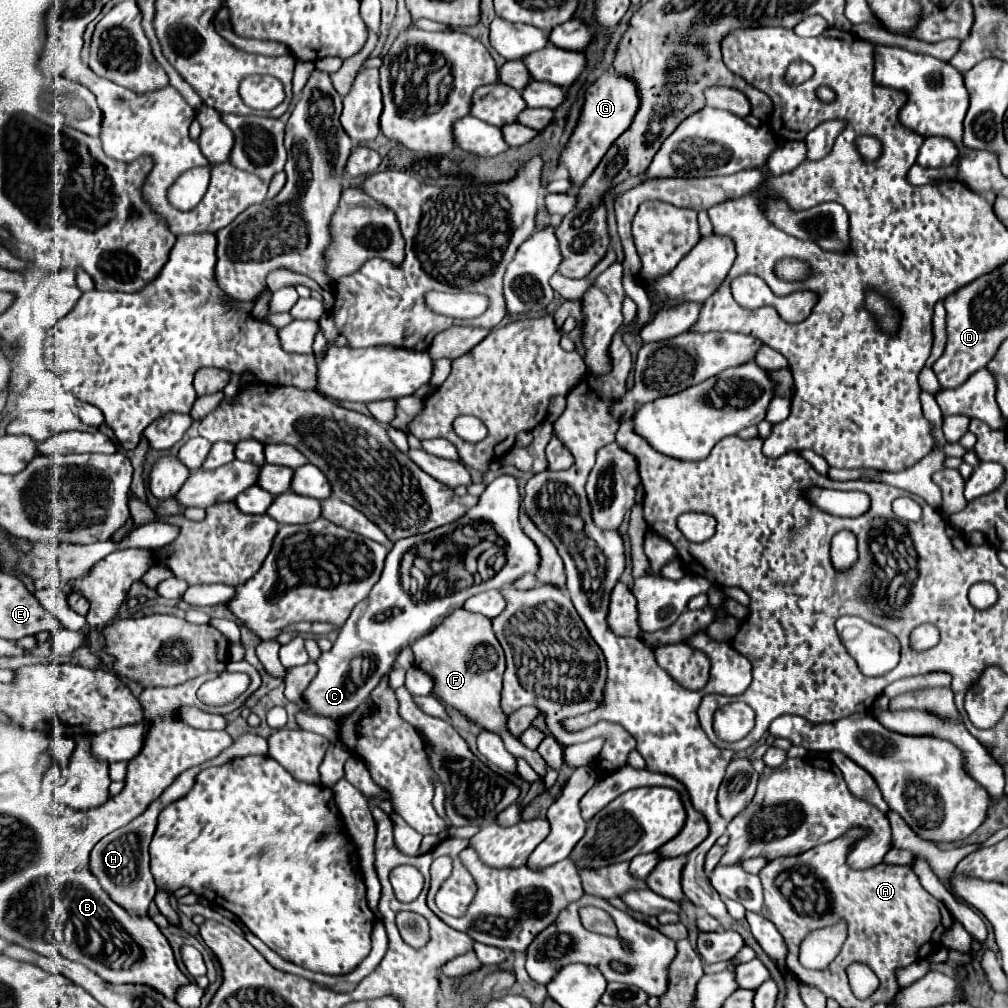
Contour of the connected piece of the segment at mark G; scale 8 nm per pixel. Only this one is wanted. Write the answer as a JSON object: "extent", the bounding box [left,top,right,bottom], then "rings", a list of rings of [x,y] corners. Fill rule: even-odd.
{"extent":[559,69,641,195],"rings":[[[609,69],[585,91],[585,103],[581,107],[575,131],[569,137],[567,145],[563,147],[563,153],[559,159],[559,163],[569,171],[569,179],[573,183],[573,189],[567,191],[569,195],[573,195],[585,183],[585,179],[599,165],[599,161],[603,159],[607,149],[613,145],[613,141],[621,137],[625,129],[629,129],[639,109],[641,97],[637,95],[637,83],[631,83],[627,79],[629,77],[615,73],[615,69]]]}

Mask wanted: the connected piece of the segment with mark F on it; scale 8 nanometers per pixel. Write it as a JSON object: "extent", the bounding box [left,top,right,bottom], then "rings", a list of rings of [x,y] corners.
{"extent":[411,609,545,777],"rings":[[[457,609],[441,625],[437,625],[437,629],[433,629],[431,633],[427,633],[419,641],[415,641],[411,645],[411,649],[415,653],[415,665],[433,677],[433,681],[435,681],[433,695],[437,699],[453,705],[455,709],[463,711],[471,719],[481,721],[481,725],[487,727],[489,731],[501,733],[509,753],[525,759],[541,777],[545,775],[543,757],[537,751],[525,749],[525,745],[521,745],[513,735],[509,735],[505,731],[507,715],[499,707],[505,657],[503,657],[503,649],[495,637],[493,629],[491,629],[491,621],[487,617],[469,613],[465,609]]]}

